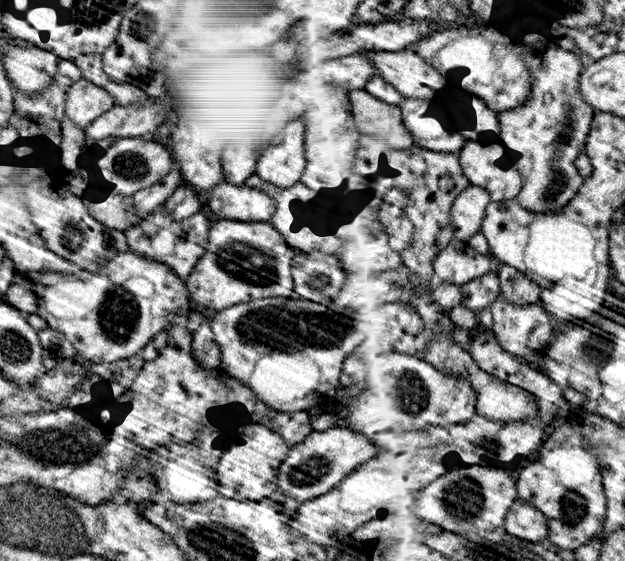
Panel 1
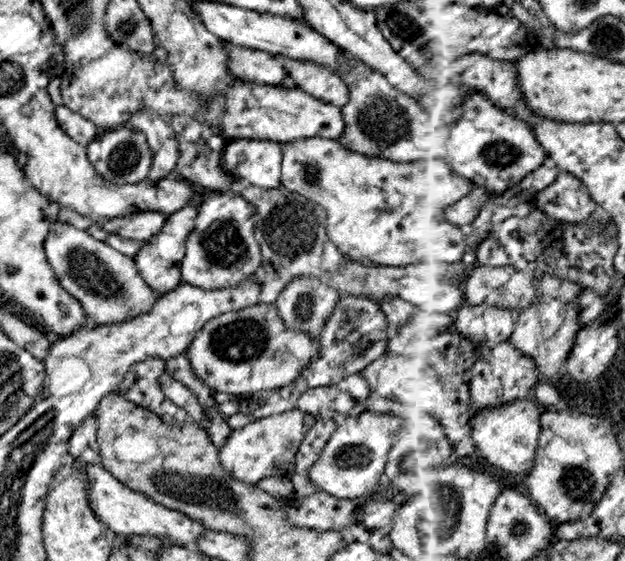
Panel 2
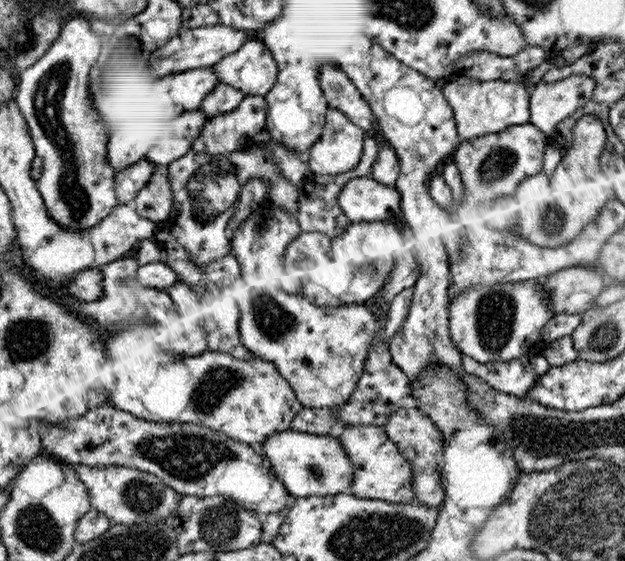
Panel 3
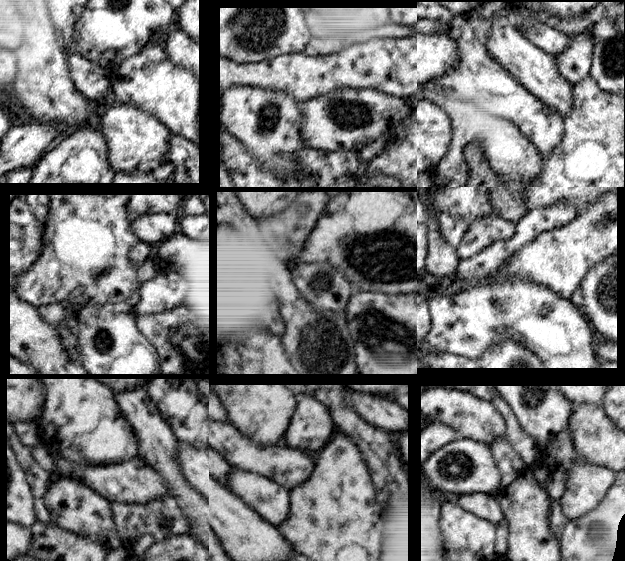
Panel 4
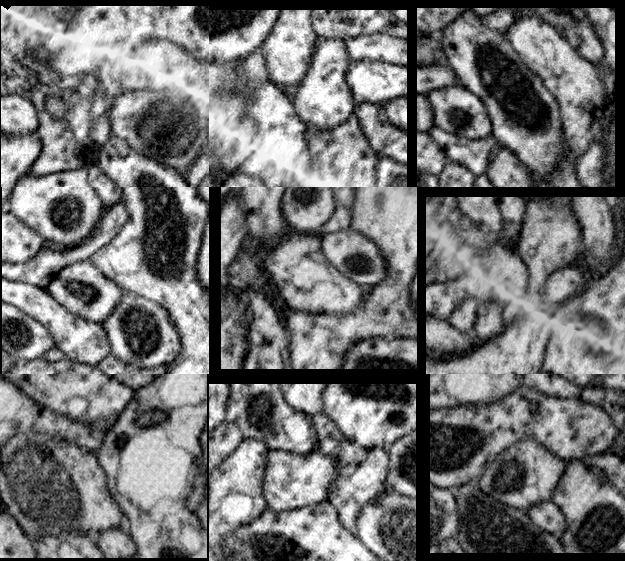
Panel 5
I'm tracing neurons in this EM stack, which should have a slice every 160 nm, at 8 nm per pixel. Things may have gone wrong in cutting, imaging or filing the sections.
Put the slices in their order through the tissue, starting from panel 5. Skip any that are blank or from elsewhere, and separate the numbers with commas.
5, 3, 1, 4, 2

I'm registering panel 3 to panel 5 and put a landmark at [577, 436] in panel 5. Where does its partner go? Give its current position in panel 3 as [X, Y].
[61, 443]

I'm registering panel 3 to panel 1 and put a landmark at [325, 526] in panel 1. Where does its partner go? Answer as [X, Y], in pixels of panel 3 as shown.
[294, 522]

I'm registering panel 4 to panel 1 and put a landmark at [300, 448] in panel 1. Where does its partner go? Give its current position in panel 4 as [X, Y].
[383, 138]

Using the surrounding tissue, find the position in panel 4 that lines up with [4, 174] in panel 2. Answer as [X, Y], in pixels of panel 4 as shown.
[579, 490]

